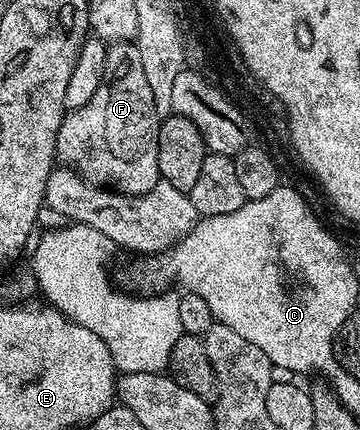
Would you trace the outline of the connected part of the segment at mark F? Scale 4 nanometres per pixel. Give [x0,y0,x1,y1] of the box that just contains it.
[57,41,162,196]

